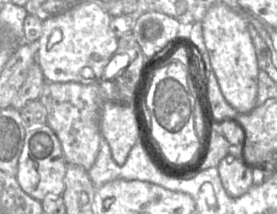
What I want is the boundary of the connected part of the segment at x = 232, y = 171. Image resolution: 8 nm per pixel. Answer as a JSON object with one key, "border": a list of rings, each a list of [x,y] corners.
{"border":[[[231,154],[219,162],[217,169],[222,186],[233,198],[242,196],[253,185],[252,170]]]}

